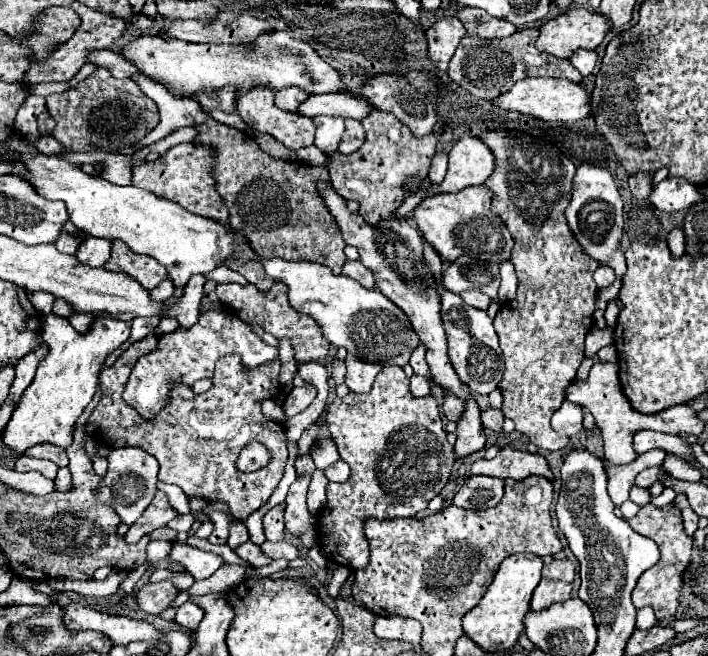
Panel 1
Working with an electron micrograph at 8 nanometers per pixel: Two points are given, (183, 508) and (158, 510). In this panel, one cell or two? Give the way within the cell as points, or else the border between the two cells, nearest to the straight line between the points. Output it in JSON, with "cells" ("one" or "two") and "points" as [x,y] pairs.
{"cells":"two","points":[[157,489],[163,490],[168,495],[171,505],[176,509],[176,512],[178,512],[179,515]]}

